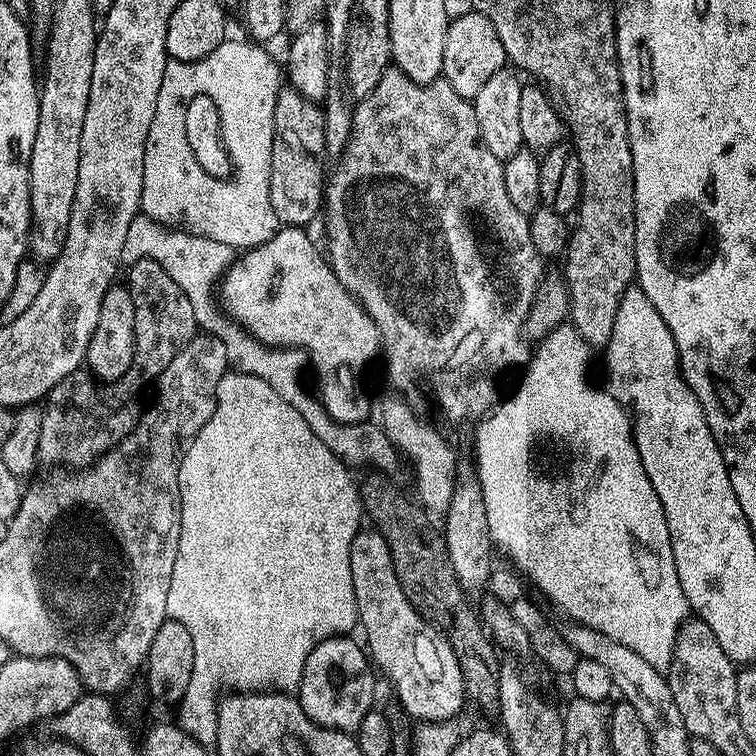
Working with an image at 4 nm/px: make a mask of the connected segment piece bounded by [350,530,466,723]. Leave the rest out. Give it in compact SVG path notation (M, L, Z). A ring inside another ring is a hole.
M361 530L356 533L354 542L350 542L350 578L354 578L354 598L356 599L356 615L358 617L359 627L364 627L364 636L368 639L366 643L367 651L370 653L370 660L377 669L380 668L388 675L388 680L392 683L392 688L396 691L396 696L400 699L400 704L404 707L404 712L408 716L413 716L416 722L424 721L426 723L442 722L443 720L457 719L466 705L466 697L464 695L464 683L462 682L462 670L458 666L458 658L454 658L454 650L450 646L450 642L445 638L432 623L429 622L406 598L406 594L402 590L402 586L398 582L398 574L394 574L394 562L390 554L390 546L386 546L386 538L382 538L382 534L375 530Z

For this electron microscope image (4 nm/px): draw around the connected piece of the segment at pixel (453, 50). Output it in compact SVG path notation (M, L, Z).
M467 10L461 16L453 15L446 30L446 46L442 46L442 78L462 94L462 98L475 101L478 90L486 86L493 74L505 67L506 57L498 30L481 12Z

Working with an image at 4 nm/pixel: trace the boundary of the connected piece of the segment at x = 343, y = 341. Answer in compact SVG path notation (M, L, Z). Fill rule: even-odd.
M287 226L277 227L274 238L270 238L264 244L258 244L255 248L249 248L243 253L244 256L239 257L238 262L233 262L229 266L228 271L224 273L218 285L218 300L222 305L223 311L229 317L234 318L235 323L239 324L245 332L251 334L255 340L259 340L262 344L275 346L278 348L298 348L305 356L308 357L310 372L316 375L316 384L314 383L314 391L319 396L322 406L326 406L326 410L330 414L330 418L334 418L339 424L363 424L369 419L368 411L372 408L372 400L368 397L366 389L360 385L360 379L364 376L364 367L371 362L372 359L381 355L380 347L380 331L378 326L374 326L374 322L370 318L370 314L364 307L345 290L342 282L338 282L338 278L334 274L332 265L325 253L307 236L304 228L289 228Z

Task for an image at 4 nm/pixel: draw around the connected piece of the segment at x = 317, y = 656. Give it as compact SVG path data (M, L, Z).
M348 634L332 636L314 646L310 658L306 658L306 670L298 689L302 710L306 710L313 722L349 734L355 734L358 726L362 726L362 718L373 711L372 699L376 696L376 684L372 681L373 665L365 649L361 645L360 649L352 638Z

